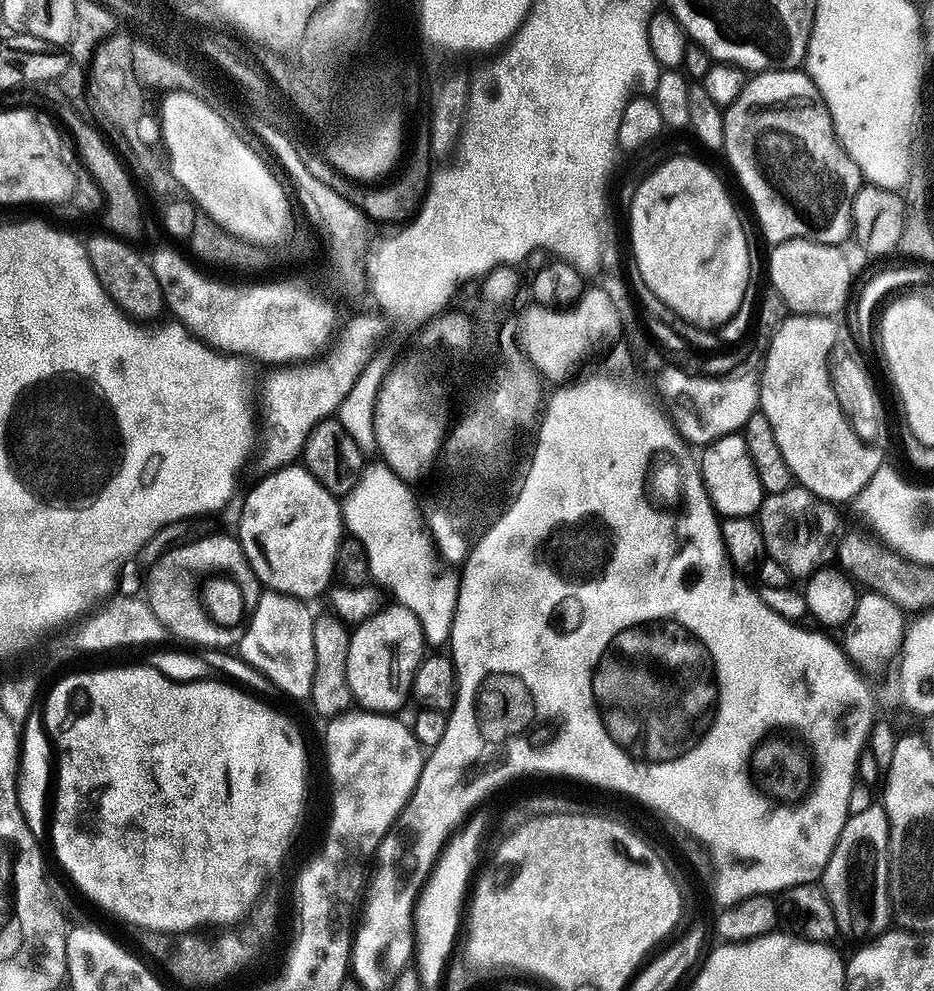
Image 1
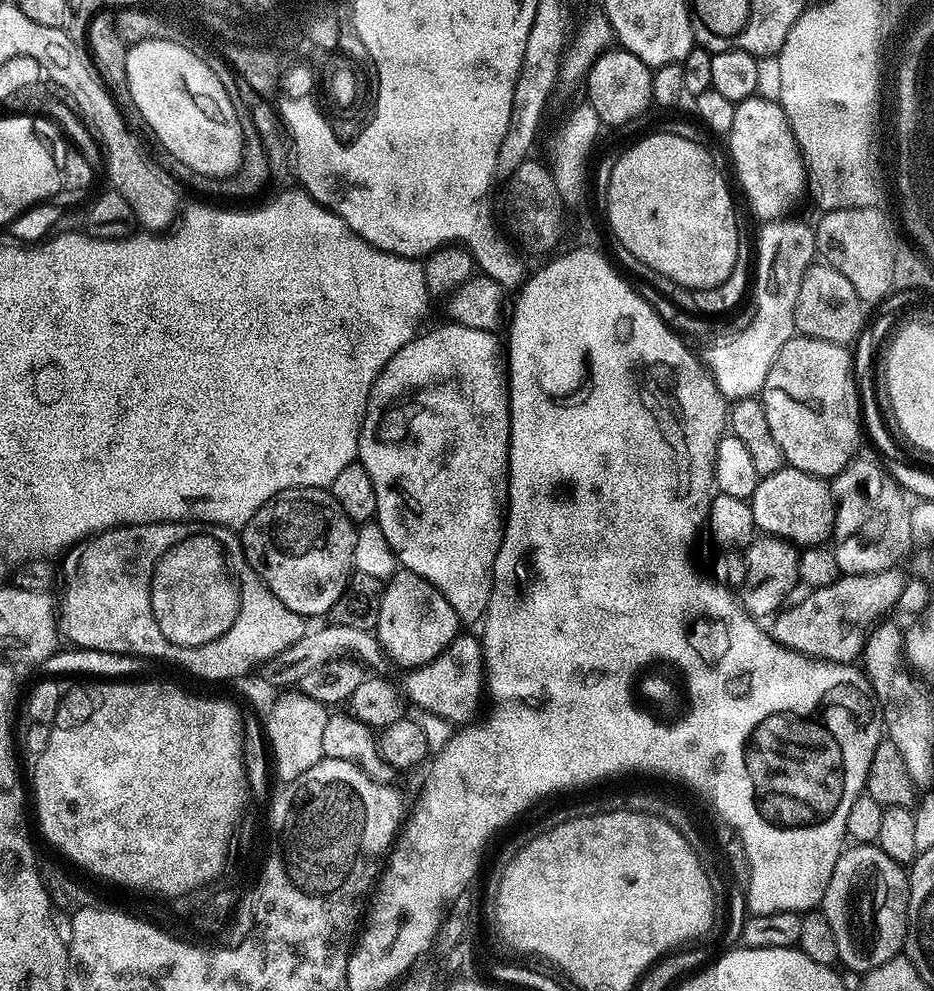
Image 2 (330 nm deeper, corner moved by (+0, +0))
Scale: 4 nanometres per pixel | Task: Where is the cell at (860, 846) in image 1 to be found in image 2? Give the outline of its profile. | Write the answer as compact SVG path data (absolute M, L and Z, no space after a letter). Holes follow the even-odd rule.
M853 843L841 851L826 886L822 911L834 930L844 968L863 974L901 955L908 933L908 877L902 865L876 844Z

